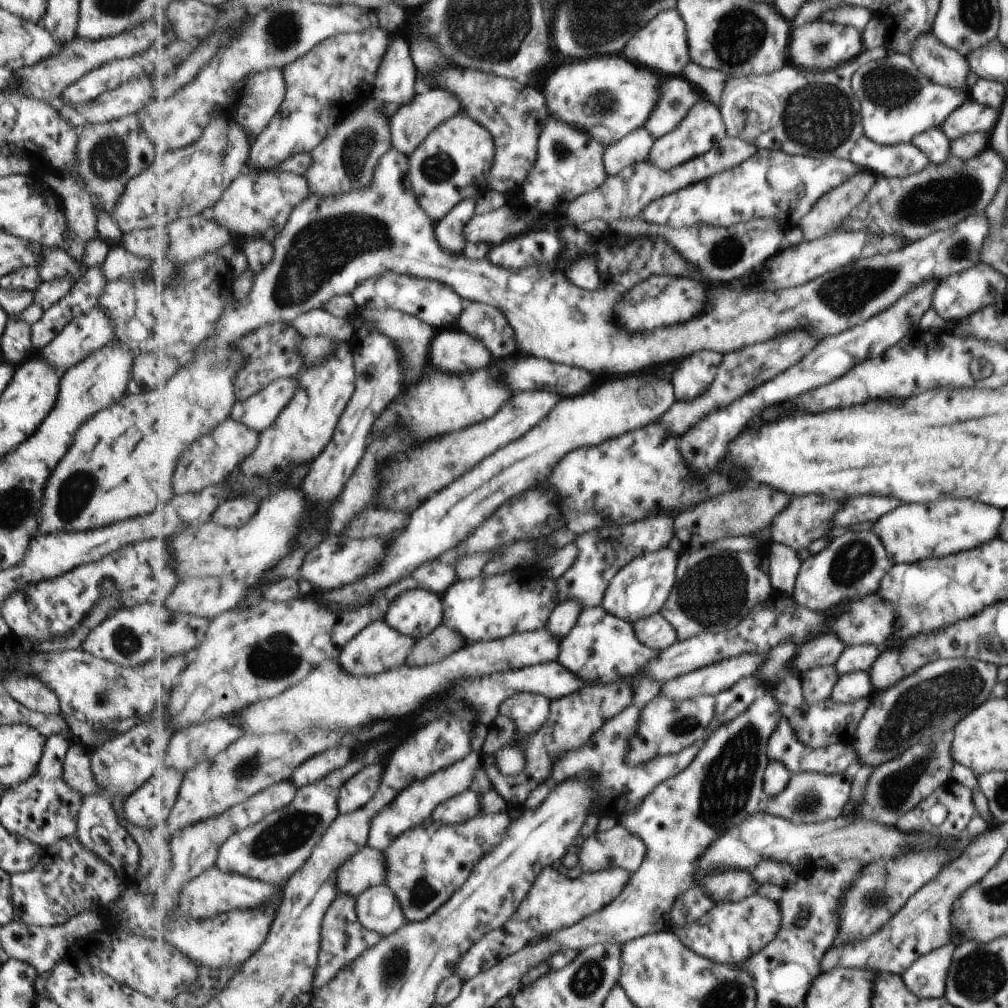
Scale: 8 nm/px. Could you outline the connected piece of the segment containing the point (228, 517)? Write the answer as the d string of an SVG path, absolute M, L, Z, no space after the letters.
M235 497L221 504L211 520L224 527L245 526L257 513L260 503L245 497Z

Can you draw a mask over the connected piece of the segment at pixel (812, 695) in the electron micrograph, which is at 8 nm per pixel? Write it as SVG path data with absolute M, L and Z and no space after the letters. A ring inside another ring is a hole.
M832 665L813 666L810 672L801 674L804 686L804 697L809 705L819 704L830 698L833 684L837 684L837 672Z

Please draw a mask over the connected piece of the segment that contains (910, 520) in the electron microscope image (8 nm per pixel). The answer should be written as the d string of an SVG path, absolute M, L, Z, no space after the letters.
M947 498L933 504L899 506L899 510L893 510L891 514L878 518L869 531L881 540L891 560L909 564L975 549L998 536L999 522L1001 512L993 506L985 506L973 500Z

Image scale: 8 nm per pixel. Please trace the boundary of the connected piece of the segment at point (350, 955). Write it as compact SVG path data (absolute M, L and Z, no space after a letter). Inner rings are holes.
M340 893L333 905L327 911L322 924L323 946L319 953L317 978L315 988L323 988L344 966L356 961L368 948L373 948L381 940L380 934L370 931L359 920L355 907L357 899L352 894Z

